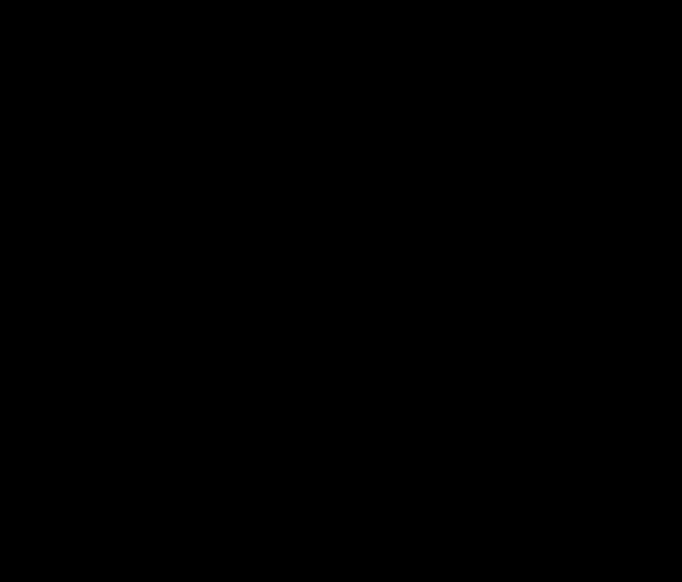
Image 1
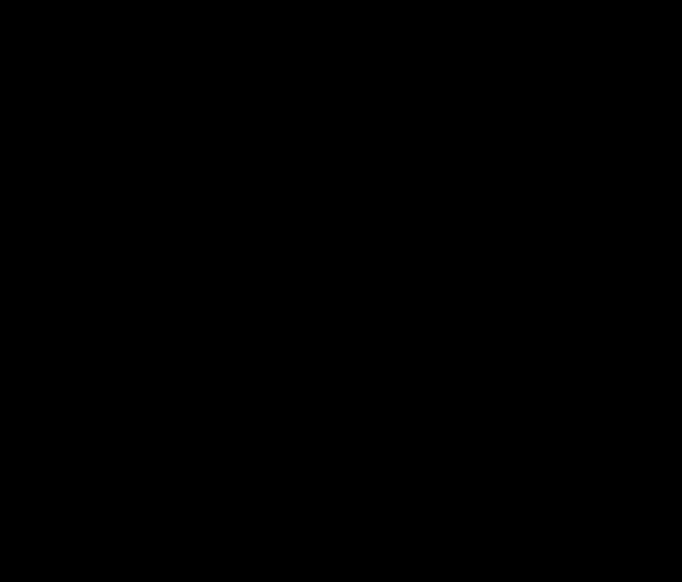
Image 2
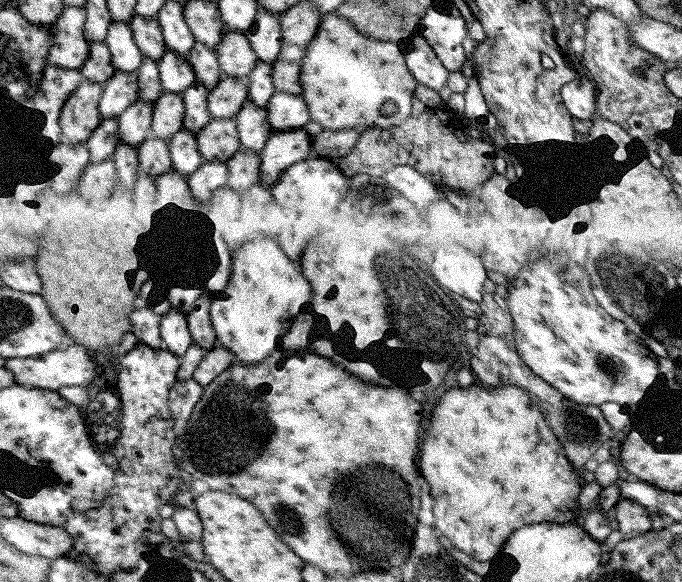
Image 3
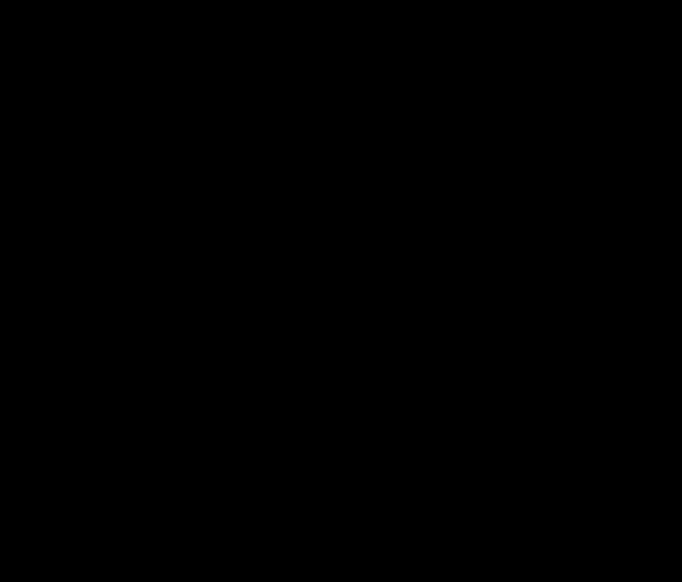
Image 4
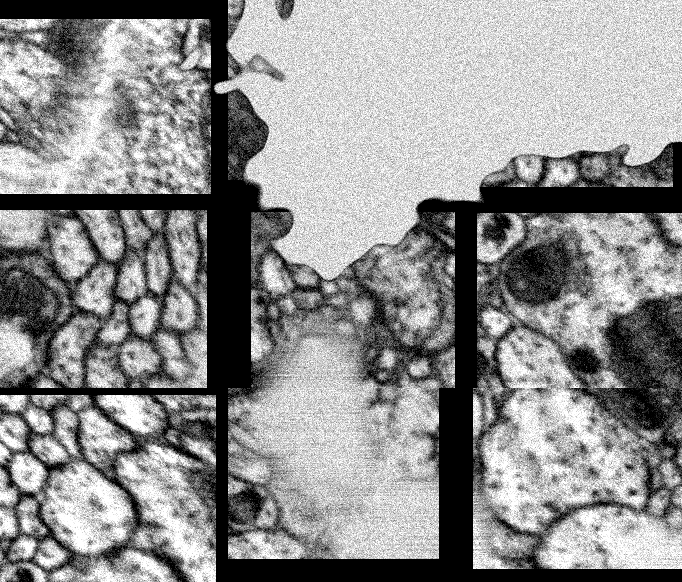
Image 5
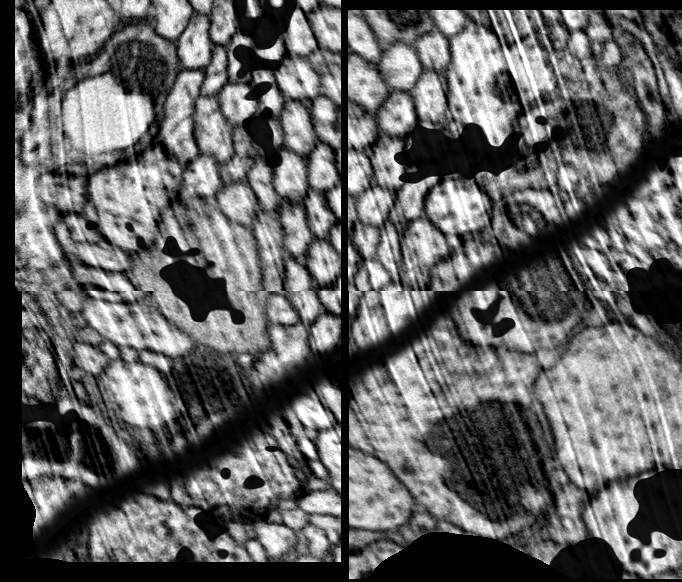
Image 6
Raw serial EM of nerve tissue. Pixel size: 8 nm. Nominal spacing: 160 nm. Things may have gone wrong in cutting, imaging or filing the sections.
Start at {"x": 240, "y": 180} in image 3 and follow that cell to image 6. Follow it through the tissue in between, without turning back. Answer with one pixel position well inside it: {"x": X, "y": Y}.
{"x": 376, "y": 207}

